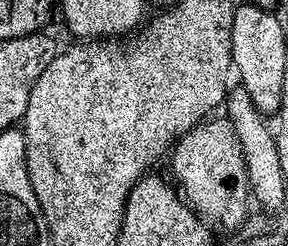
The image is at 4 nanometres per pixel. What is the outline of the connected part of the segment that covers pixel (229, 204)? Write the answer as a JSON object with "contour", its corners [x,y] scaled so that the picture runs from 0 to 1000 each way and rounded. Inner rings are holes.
{"contour":[[[778,476],[747,484],[684,500],[611,569],[590,614],[597,695],[611,707],[608,740],[635,805],[684,874],[740,911],[750,902],[778,923],[819,923],[861,874],[861,707],[806,504]]]}

